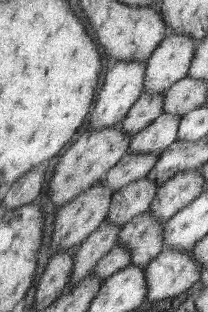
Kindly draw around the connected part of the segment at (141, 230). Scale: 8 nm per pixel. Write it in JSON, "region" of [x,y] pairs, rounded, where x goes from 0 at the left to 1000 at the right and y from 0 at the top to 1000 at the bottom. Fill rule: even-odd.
{"region":[[[702,673],[587,728],[563,782],[630,801],[639,849],[702,859],[788,801],[788,721]]]}

